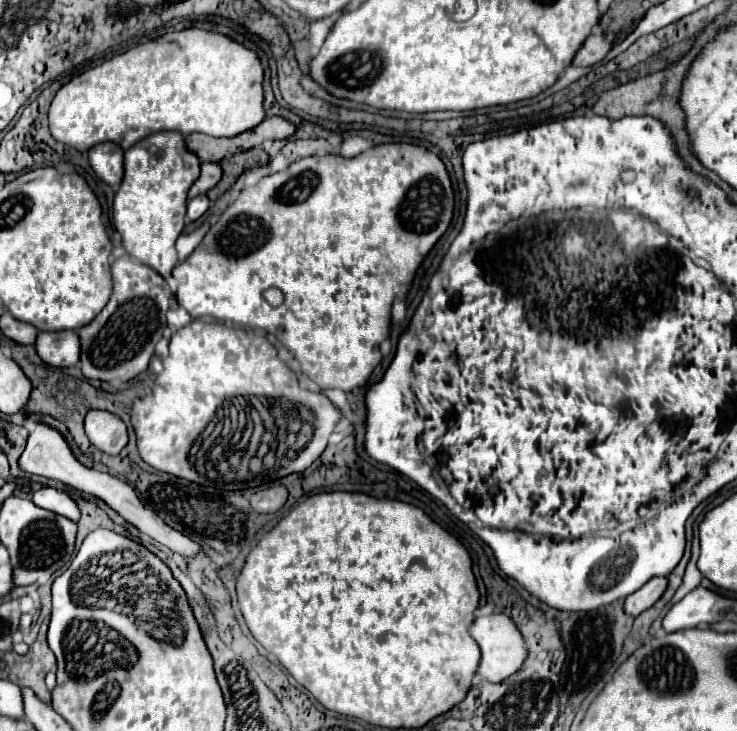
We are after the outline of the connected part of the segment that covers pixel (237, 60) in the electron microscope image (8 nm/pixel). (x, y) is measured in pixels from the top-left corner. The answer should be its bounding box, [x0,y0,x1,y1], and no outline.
[50,28,264,152]

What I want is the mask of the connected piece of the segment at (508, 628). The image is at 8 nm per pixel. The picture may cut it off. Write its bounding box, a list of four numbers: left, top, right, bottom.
[470,604,528,682]

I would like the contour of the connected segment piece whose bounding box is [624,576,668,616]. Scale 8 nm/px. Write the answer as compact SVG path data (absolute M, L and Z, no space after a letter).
M656 576L652 580L648 580L640 590L636 590L634 594L630 594L626 598L624 610L628 610L632 616L642 614L664 594L666 586L668 586L668 578L664 578L664 576Z

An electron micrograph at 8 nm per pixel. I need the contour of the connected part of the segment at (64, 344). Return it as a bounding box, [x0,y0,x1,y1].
[36,330,80,366]

